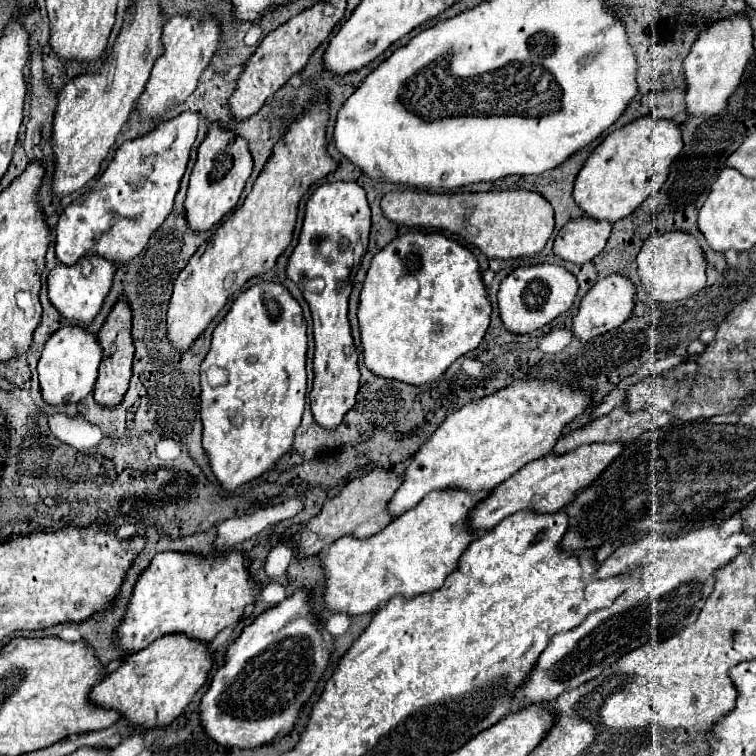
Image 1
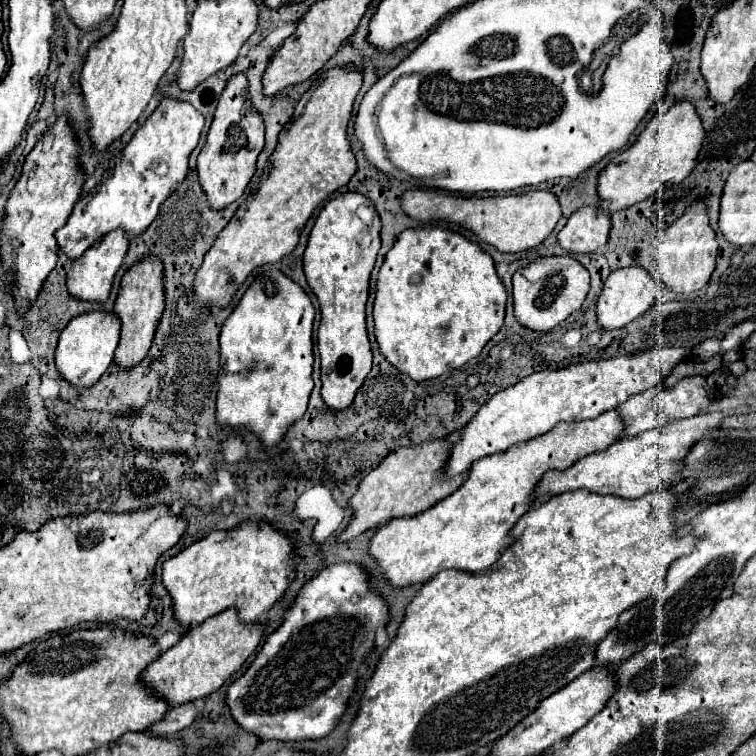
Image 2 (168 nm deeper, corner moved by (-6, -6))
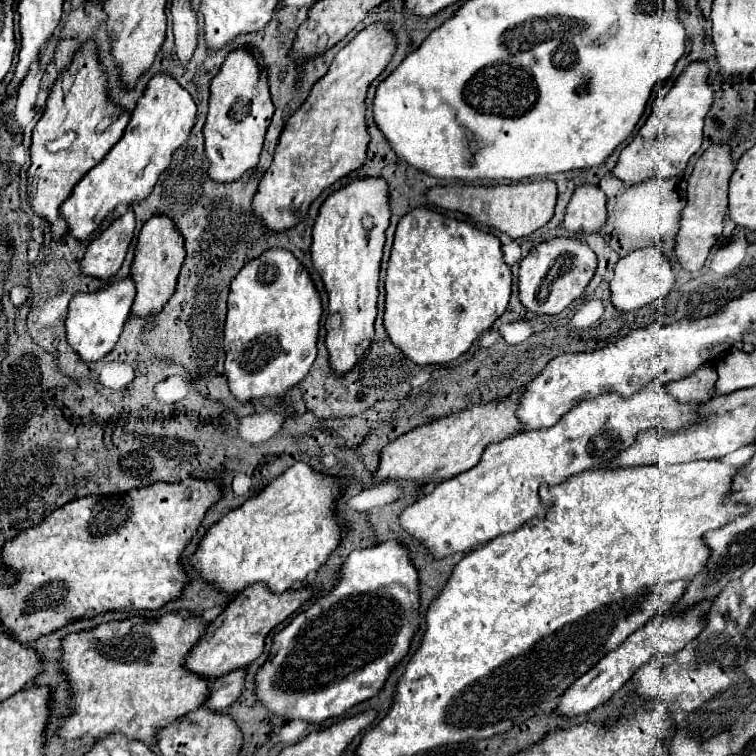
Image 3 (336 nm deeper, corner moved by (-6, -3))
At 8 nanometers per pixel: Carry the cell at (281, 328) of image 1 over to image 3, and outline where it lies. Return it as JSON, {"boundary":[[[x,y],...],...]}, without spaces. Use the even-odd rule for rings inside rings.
{"boundary":[[[268,249],[264,251],[260,257],[256,257],[254,261],[248,261],[240,273],[232,279],[230,283],[230,295],[228,295],[228,317],[226,317],[226,325],[224,325],[224,351],[226,351],[226,375],[228,375],[228,385],[232,395],[238,401],[248,401],[248,399],[260,399],[260,397],[284,397],[290,387],[298,385],[310,371],[314,359],[316,359],[316,341],[318,341],[318,329],[320,329],[320,317],[322,317],[322,301],[320,301],[320,293],[316,291],[310,273],[306,267],[302,267],[302,263],[292,255],[292,251],[286,249]]]}

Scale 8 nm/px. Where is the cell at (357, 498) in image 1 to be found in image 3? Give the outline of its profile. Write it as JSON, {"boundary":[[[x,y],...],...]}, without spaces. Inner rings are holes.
{"boundary":[[[514,399],[474,403],[460,413],[436,419],[408,431],[406,435],[384,447],[380,467],[376,471],[376,481],[416,479],[422,485],[430,485],[472,469],[480,461],[482,451],[488,443],[514,435],[522,429],[520,419],[516,417],[516,409],[518,401]]]}

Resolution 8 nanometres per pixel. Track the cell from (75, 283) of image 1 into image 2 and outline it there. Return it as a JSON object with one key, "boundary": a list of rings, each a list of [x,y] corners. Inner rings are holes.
{"boundary":[[[112,232],[106,234],[102,238],[100,244],[88,248],[82,258],[78,258],[76,262],[72,262],[68,266],[68,274],[66,274],[66,286],[72,298],[76,300],[86,300],[86,302],[100,302],[104,304],[110,296],[110,288],[114,282],[114,276],[118,272],[118,268],[122,266],[122,260],[128,252],[128,236],[124,232]]]}

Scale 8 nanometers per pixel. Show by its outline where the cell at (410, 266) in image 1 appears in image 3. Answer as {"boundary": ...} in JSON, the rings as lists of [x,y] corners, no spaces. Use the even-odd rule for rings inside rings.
{"boundary":[[[426,207],[406,213],[396,229],[388,273],[386,273],[386,313],[388,337],[416,365],[448,363],[470,349],[470,345],[506,311],[510,299],[512,271],[504,263],[500,239],[472,227],[466,221],[446,217]]]}

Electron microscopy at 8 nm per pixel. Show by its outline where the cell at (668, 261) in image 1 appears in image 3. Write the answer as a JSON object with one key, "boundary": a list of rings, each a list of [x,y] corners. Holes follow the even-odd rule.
{"boundary":[[[728,143],[710,145],[696,161],[694,171],[688,179],[688,203],[682,209],[680,231],[674,247],[676,259],[686,271],[698,271],[700,267],[704,267],[710,249],[716,245],[718,237],[722,235],[724,217],[728,211],[728,179],[734,171],[730,151],[732,149]]]}

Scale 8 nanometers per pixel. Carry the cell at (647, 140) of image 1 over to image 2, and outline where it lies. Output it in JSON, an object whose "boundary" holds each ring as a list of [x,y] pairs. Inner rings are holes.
{"boundary":[[[690,102],[674,104],[664,114],[658,114],[638,134],[636,142],[612,158],[612,162],[598,176],[598,196],[608,202],[608,212],[626,210],[638,202],[648,200],[666,184],[680,184],[694,168],[696,156],[704,140],[702,122]]]}

